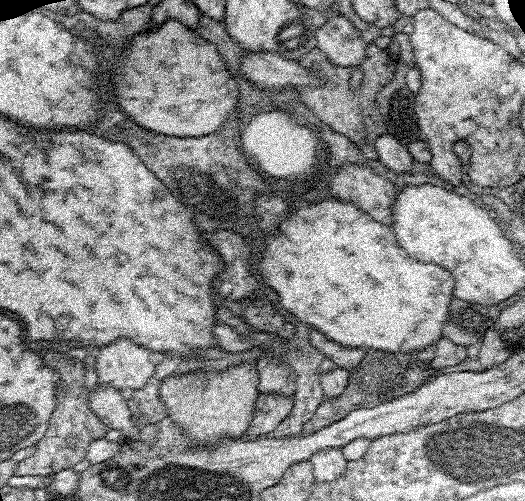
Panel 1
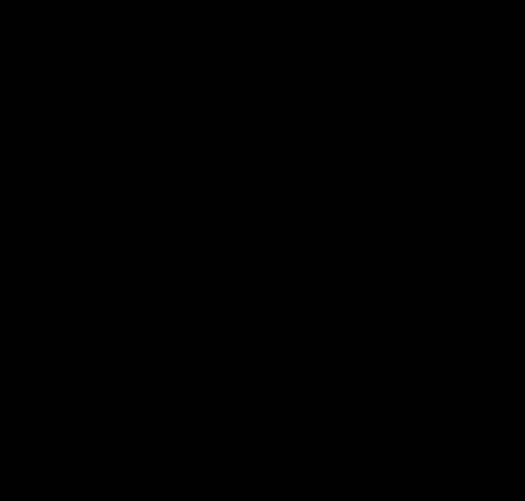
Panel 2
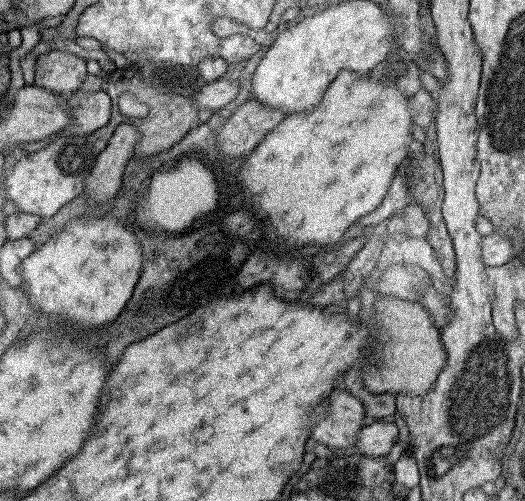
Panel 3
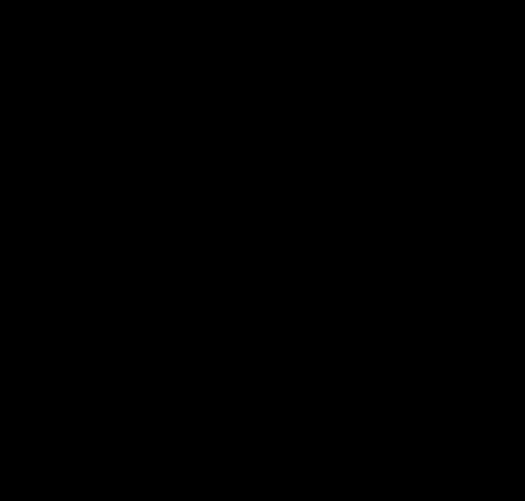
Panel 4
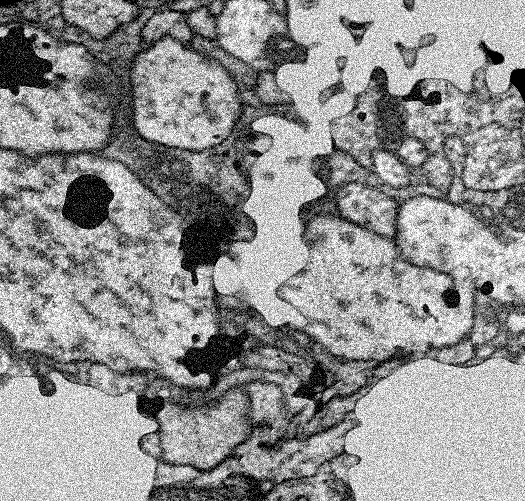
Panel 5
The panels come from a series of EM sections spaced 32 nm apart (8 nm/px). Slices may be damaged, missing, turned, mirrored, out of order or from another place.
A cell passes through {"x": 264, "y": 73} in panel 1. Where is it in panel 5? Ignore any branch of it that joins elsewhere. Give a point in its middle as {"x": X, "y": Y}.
{"x": 272, "y": 89}

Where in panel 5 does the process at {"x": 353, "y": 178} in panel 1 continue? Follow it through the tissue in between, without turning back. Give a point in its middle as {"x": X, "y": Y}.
{"x": 355, "y": 202}

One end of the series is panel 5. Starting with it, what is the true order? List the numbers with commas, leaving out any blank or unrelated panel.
5, 3, 1

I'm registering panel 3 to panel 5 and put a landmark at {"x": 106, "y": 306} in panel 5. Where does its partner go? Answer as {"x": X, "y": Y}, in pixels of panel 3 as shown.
{"x": 262, "y": 405}

